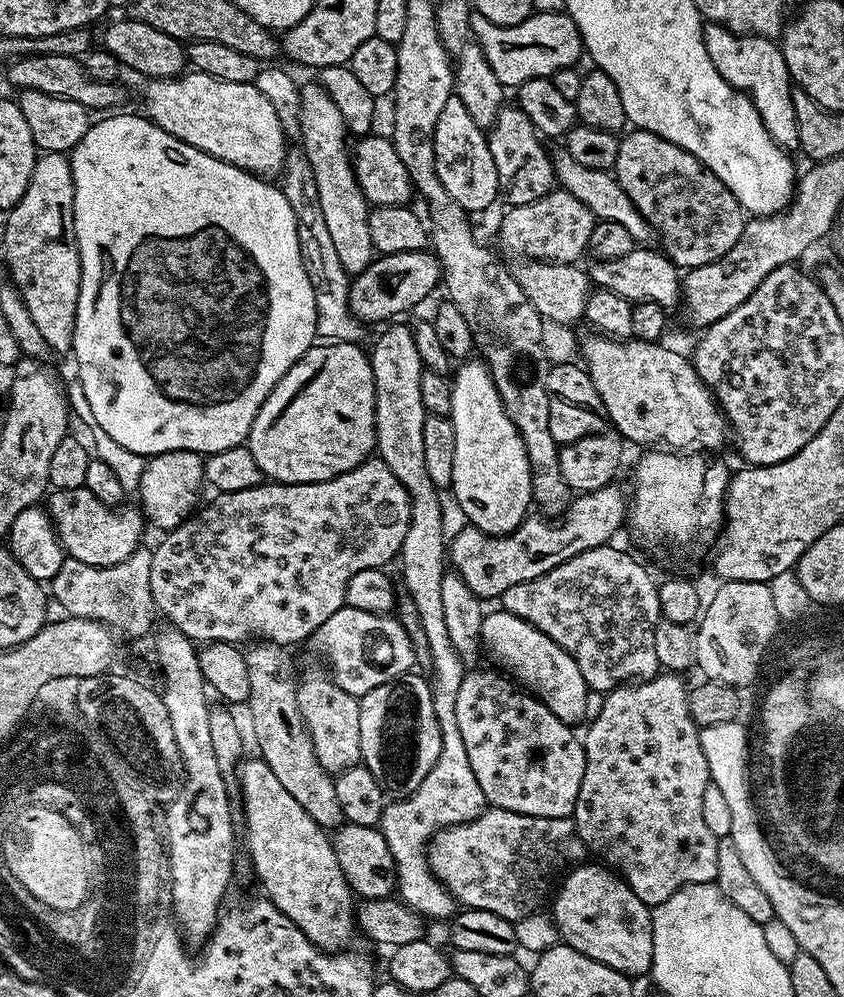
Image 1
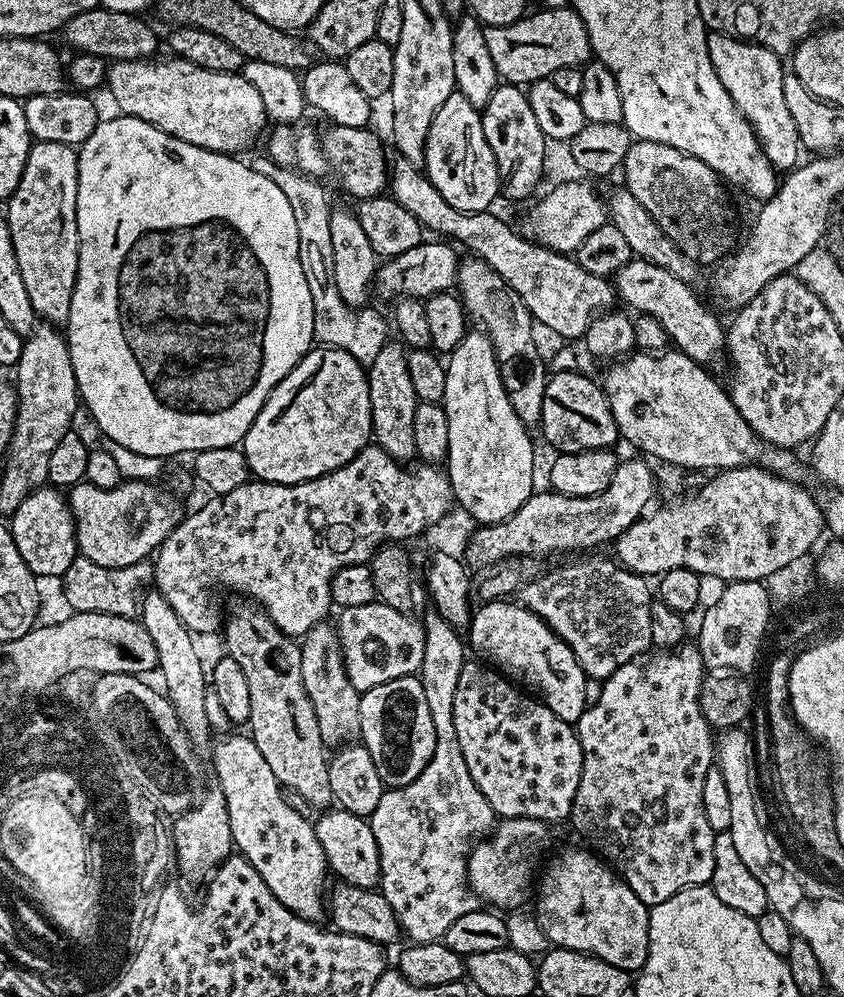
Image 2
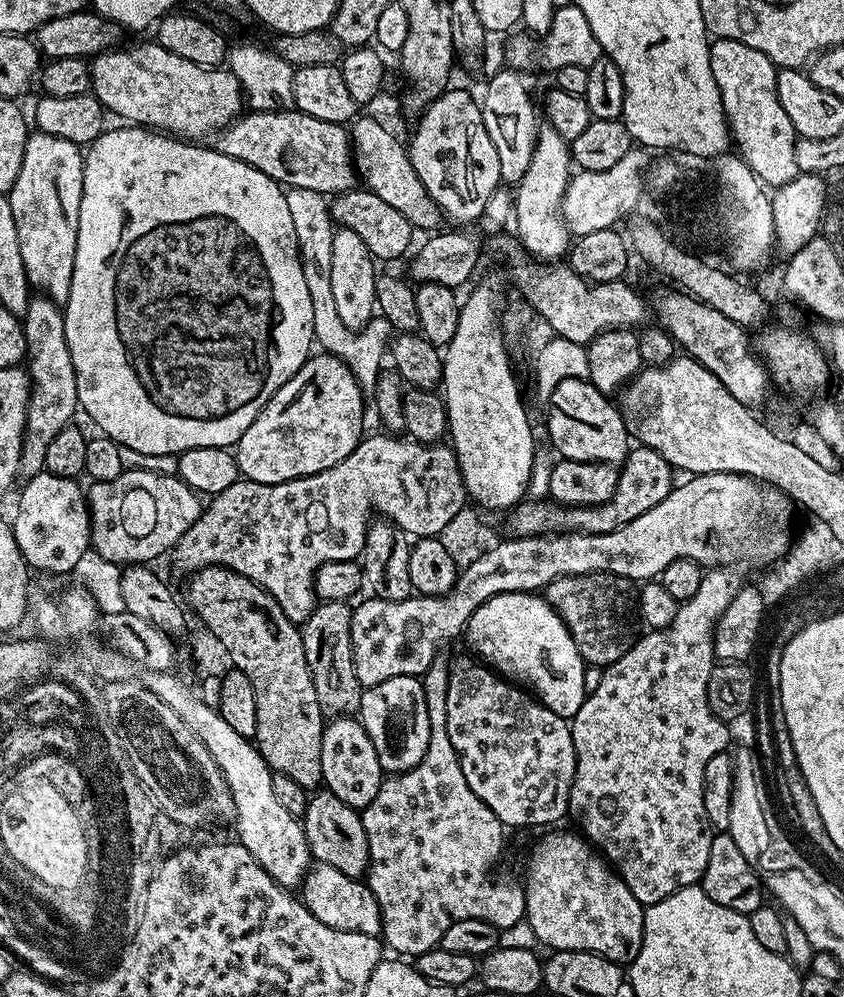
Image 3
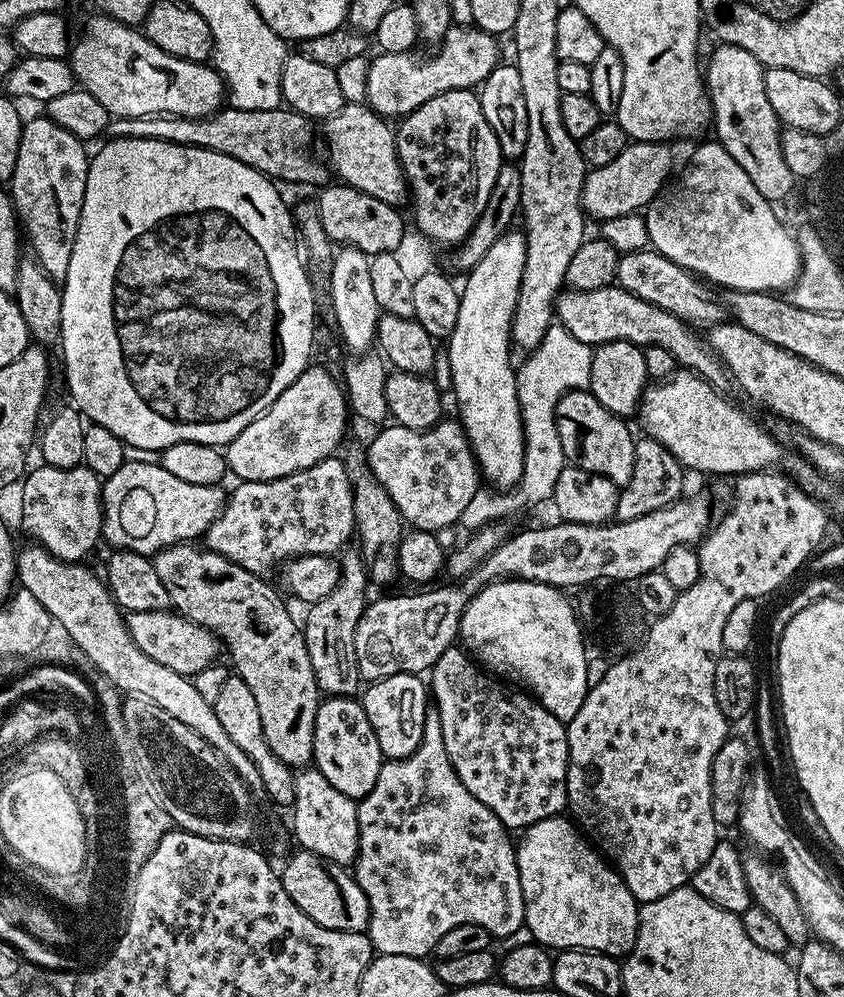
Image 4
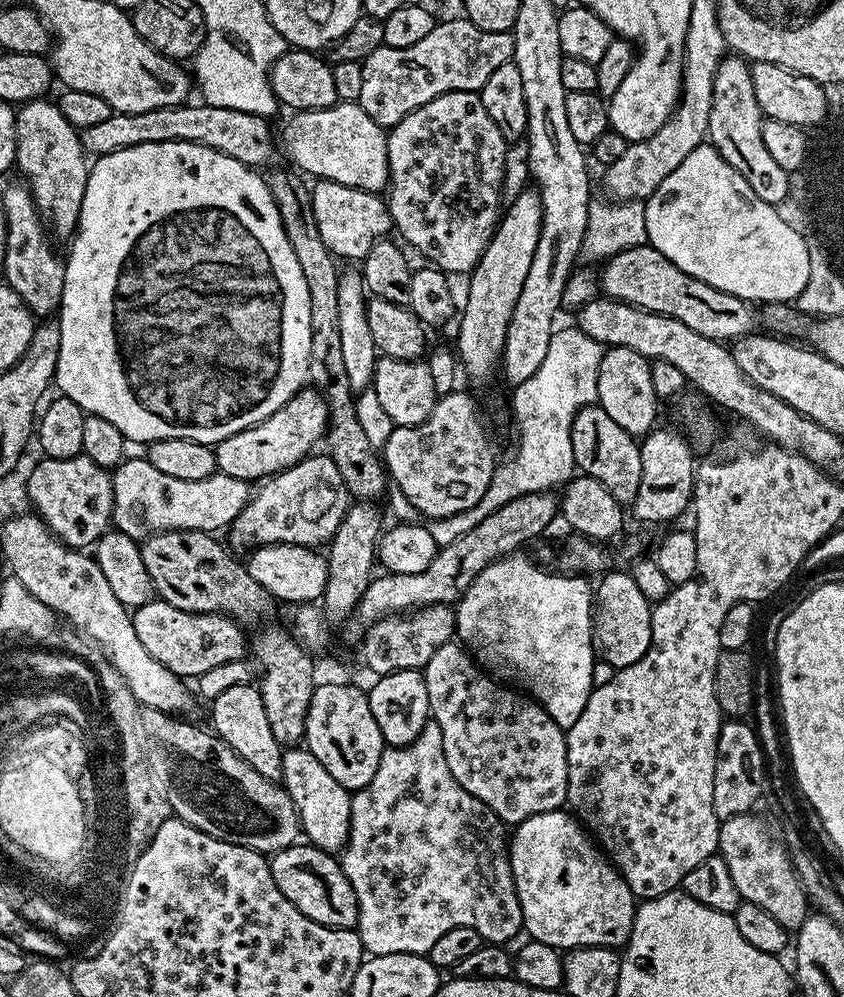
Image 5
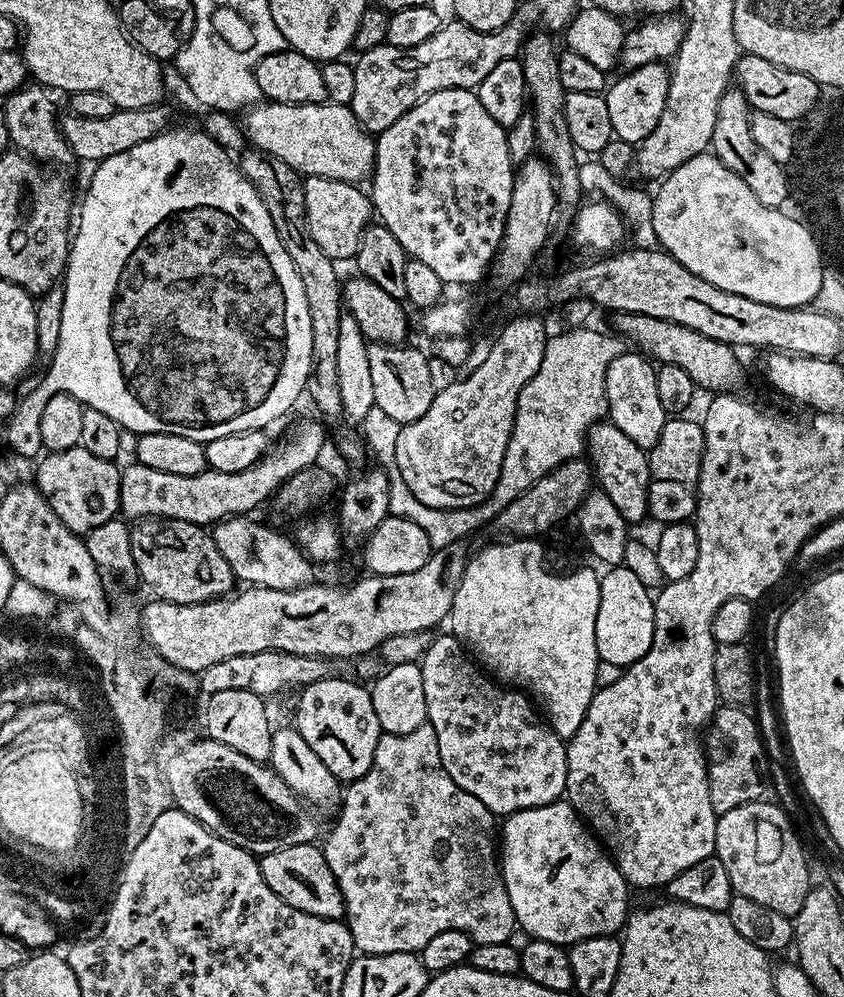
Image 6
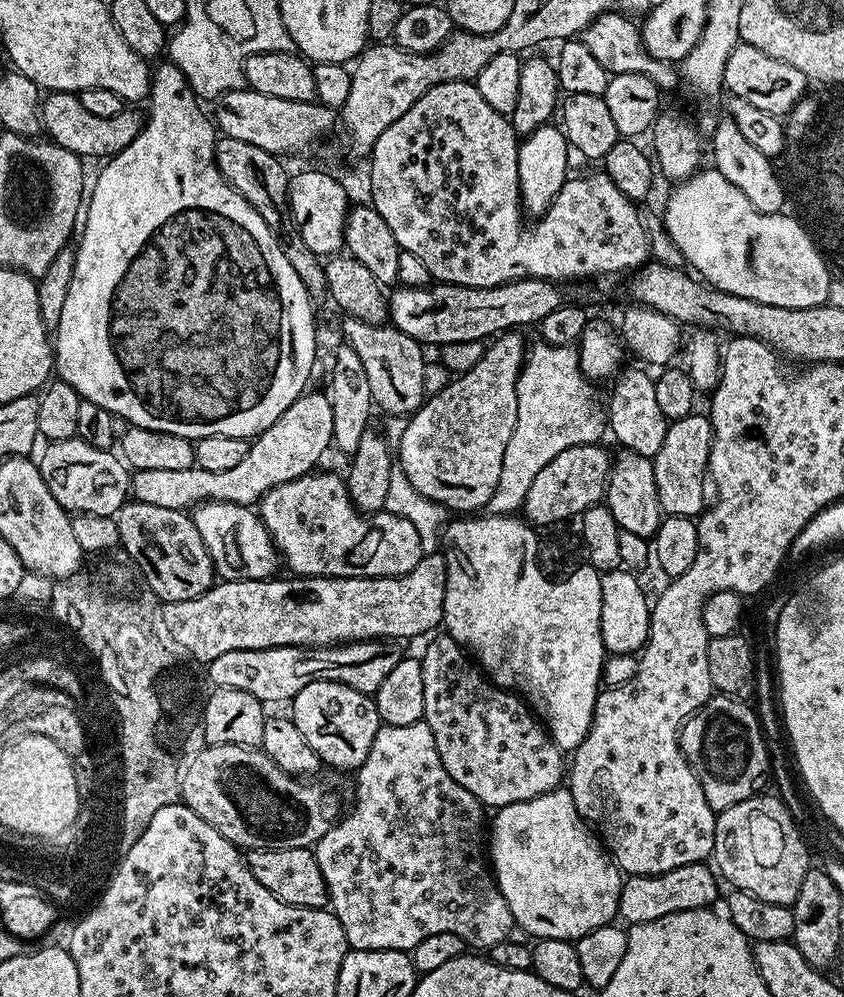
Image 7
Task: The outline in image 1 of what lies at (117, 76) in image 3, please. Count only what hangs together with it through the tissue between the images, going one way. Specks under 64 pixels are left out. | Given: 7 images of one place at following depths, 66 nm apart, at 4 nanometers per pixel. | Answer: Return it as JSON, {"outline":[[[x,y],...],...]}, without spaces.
{"outline":[[[188,70],[181,75],[171,76],[169,80],[148,80],[145,85],[143,115],[166,130],[166,134],[253,174],[279,173],[283,169],[286,133],[274,106],[270,106],[266,94],[262,94],[255,83],[222,82],[222,78],[210,78],[210,74]]]}

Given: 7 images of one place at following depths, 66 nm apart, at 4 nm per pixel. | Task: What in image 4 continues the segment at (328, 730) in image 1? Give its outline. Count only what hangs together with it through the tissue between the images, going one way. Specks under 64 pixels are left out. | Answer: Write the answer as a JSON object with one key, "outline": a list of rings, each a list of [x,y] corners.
{"outline":[[[356,550],[347,552],[339,557],[338,586],[334,586],[334,590],[330,590],[326,598],[322,598],[307,609],[308,621],[303,621],[302,624],[306,650],[314,666],[316,681],[321,693],[328,696],[355,697],[362,688],[360,663],[356,657],[356,627],[366,607],[364,595],[367,594],[368,588],[370,589],[370,577],[360,552]]]}

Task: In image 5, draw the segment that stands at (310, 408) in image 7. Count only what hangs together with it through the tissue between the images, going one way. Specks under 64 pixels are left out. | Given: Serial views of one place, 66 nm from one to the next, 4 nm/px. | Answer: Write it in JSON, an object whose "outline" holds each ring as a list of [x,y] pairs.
{"outline":[[[147,458],[125,459],[117,465],[111,477],[111,527],[138,542],[147,540],[155,532],[194,530],[219,533],[219,528],[227,529],[231,525],[234,517],[246,506],[250,495],[249,481],[219,474],[197,480],[170,478],[170,474],[162,474],[162,470],[150,466]]]}

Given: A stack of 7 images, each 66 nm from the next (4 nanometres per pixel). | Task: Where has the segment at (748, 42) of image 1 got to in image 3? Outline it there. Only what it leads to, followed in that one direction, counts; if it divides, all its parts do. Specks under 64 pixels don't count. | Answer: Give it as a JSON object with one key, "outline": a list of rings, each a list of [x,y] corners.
{"outline":[[[716,38],[709,43],[708,49],[710,70],[722,98],[730,140],[746,166],[754,170],[761,184],[773,189],[801,175],[794,159],[798,139],[794,122],[790,122],[786,110],[782,110],[782,102],[778,102],[776,65],[762,54],[762,50],[754,50],[754,46],[746,46],[742,42]]]}

